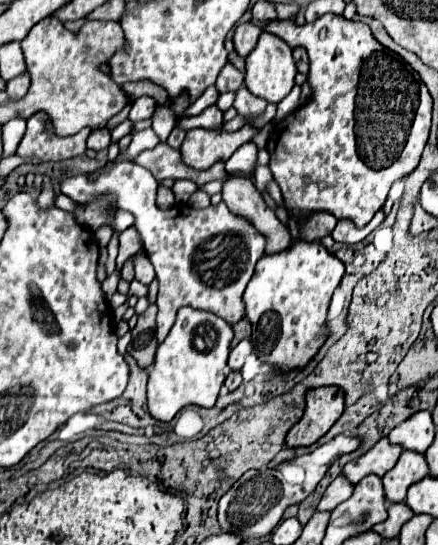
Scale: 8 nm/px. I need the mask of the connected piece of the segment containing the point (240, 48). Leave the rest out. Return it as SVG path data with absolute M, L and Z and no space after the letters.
M247 22L247 24L239 24L239 26L235 28L235 36L233 36L235 52L245 58L245 56L255 48L259 34L261 34L261 28L257 28L257 26L249 24L249 22Z

